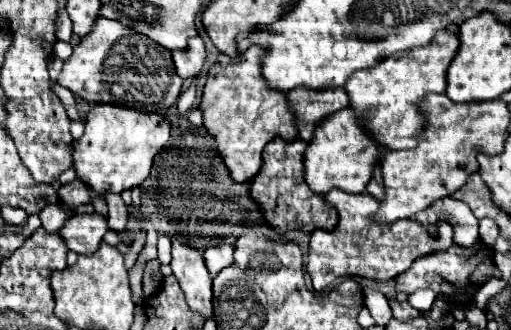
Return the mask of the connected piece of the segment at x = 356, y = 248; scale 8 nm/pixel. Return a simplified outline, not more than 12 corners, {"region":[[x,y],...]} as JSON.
{"region":[[334,189],[338,225],[314,231],[306,271],[316,293],[342,277],[396,279],[446,251],[414,219],[376,225],[372,195]]}

